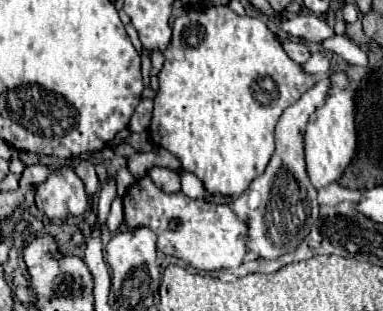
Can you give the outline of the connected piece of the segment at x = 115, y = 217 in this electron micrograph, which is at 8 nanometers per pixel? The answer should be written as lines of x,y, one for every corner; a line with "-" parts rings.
117,197
111,205
111,213
109,213
109,219
107,219
107,227
111,233
115,233
121,224
123,223
123,203
121,199

